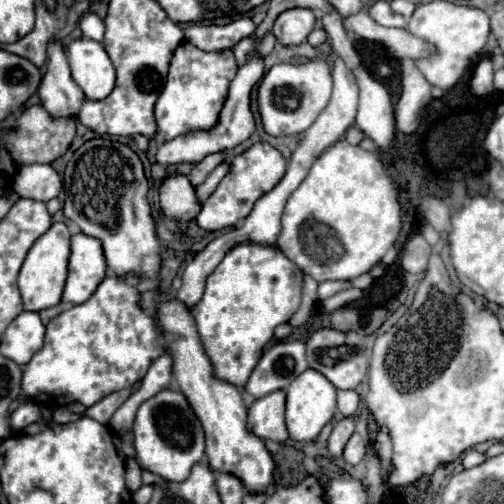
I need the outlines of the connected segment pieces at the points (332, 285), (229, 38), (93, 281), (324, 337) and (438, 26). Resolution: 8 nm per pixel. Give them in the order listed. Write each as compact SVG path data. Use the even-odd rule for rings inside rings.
M324 281L324 283L318 285L318 299L324 301L324 299L332 297L334 293L338 293L342 289L348 289L348 287L350 287L348 281Z
M242 17L238 21L232 21L230 25L192 25L184 31L186 41L196 45L202 51L226 51L234 49L234 45L240 39L252 37L256 31L250 17Z
M76 233L70 239L70 261L68 279L62 293L64 303L84 303L96 291L106 275L106 259L102 255L102 245L94 237Z
M324 327L310 335L306 347L308 347L306 357L308 357L310 369L320 371L336 389L356 389L362 383L368 371L368 355L366 355L364 337L358 335L356 331L344 333L332 327Z
M430 1L416 7L406 31L412 33L414 37L428 41L434 47L434 51L428 57L416 59L414 65L428 79L430 85L448 91L464 77L472 59L484 49L490 35L490 21L488 15L480 9L458 7L448 1ZM452 77L460 77L460 79L452 79Z

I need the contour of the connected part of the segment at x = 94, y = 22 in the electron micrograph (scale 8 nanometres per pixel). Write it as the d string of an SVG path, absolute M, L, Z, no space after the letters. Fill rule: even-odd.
M94 11L84 13L84 17L80 19L80 31L82 31L82 37L86 37L86 39L102 41L102 37L104 37L102 17L98 13L94 13Z

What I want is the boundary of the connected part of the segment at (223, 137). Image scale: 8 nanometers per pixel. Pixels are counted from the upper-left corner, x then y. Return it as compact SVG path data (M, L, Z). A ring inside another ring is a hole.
M256 55L250 57L250 61L238 69L236 77L232 79L232 85L230 85L230 91L228 91L228 101L224 103L224 109L220 113L220 121L216 125L216 129L212 131L192 131L192 133L186 133L186 135L180 135L172 141L166 141L164 145L158 147L156 151L156 161L160 165L178 165L178 163L198 163L202 157L210 155L210 153L216 153L216 151L228 151L232 147L236 147L238 143L246 141L252 131L254 131L254 117L252 117L252 111L250 111L250 91L252 87L262 79L264 75L264 63L262 59L258 59Z

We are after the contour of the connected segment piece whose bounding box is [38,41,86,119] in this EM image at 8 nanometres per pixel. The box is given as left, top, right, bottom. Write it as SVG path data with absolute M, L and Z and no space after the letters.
M52 41L48 45L48 65L46 67L48 69L46 69L40 89L38 89L42 107L54 119L78 117L86 97L84 97L82 89L74 83L74 79L70 75L66 53L58 41Z

